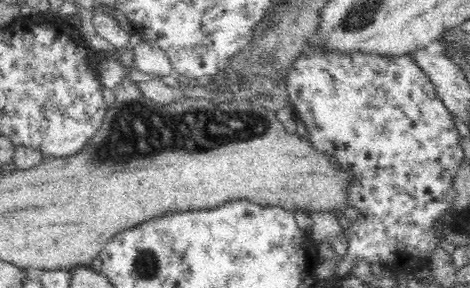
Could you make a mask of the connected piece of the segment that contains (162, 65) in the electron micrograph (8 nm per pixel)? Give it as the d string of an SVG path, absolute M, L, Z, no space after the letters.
M141 42L134 49L134 62L138 70L152 75L153 77L164 76L167 78L172 74L170 59L160 47L149 42Z

